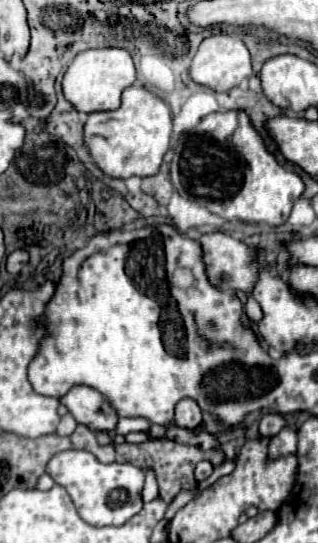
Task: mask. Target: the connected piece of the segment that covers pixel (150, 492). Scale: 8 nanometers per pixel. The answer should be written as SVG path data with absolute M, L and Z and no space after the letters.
M146 472L146 484L142 490L142 500L152 502L154 498L158 498L158 484L156 484L156 478L152 476L152 472Z

